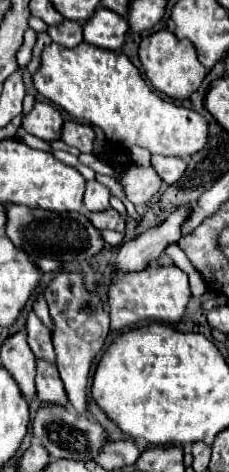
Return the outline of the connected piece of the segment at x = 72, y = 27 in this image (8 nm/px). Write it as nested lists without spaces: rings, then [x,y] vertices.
[[[66,19],[60,27],[50,27],[48,35],[54,43],[60,43],[62,47],[76,47],[82,43],[82,35],[80,35],[80,23],[78,21],[70,21]]]

